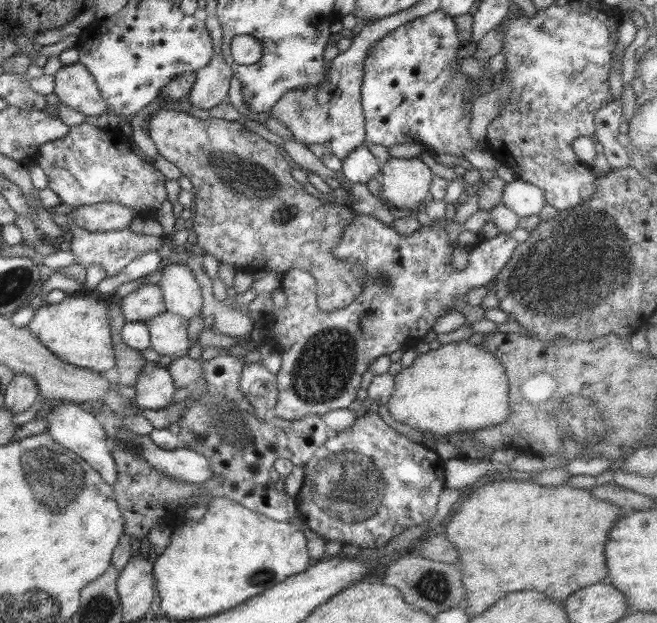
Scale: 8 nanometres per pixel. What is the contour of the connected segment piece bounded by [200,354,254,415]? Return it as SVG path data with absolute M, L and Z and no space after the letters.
M226 354L215 355L208 360L200 359L201 377L209 389L227 397L227 400L233 401L240 409L253 415L252 406L238 390L242 362L243 359Z

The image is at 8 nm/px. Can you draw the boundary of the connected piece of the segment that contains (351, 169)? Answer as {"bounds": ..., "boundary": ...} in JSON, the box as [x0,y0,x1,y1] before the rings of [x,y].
{"bounds":[340,146,379,184],"boundary":[[[359,146],[341,161],[340,172],[352,184],[366,184],[379,168],[379,162],[369,153],[369,150]]]}

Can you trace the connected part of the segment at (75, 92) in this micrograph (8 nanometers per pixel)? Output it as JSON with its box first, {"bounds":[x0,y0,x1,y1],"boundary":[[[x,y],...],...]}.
{"bounds":[53,63,109,116],"boundary":[[[81,63],[62,66],[53,75],[53,92],[63,106],[83,116],[108,114],[109,109],[101,99],[99,90],[89,71]]]}

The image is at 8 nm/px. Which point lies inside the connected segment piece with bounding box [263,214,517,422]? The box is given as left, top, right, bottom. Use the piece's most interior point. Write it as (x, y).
(410, 283)

